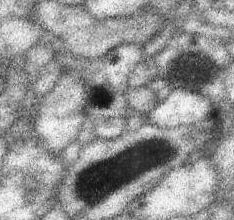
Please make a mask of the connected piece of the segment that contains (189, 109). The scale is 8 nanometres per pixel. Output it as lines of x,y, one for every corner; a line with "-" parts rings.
174,88
163,102
157,103
148,113
147,123
167,129
195,126
216,113
213,104
205,96
185,88

